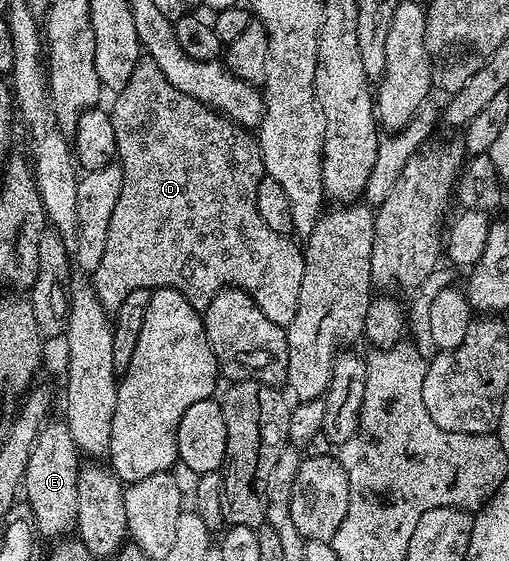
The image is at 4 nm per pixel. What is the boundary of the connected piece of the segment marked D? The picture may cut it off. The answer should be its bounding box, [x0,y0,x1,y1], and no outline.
[93,58,303,326]

